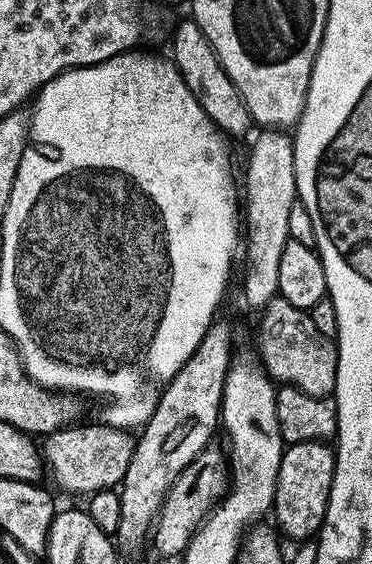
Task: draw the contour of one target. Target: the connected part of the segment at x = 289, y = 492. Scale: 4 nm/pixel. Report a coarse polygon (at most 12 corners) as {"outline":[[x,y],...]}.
{"outline":[[327,441],[285,445],[275,525],[319,535],[334,480]]}

